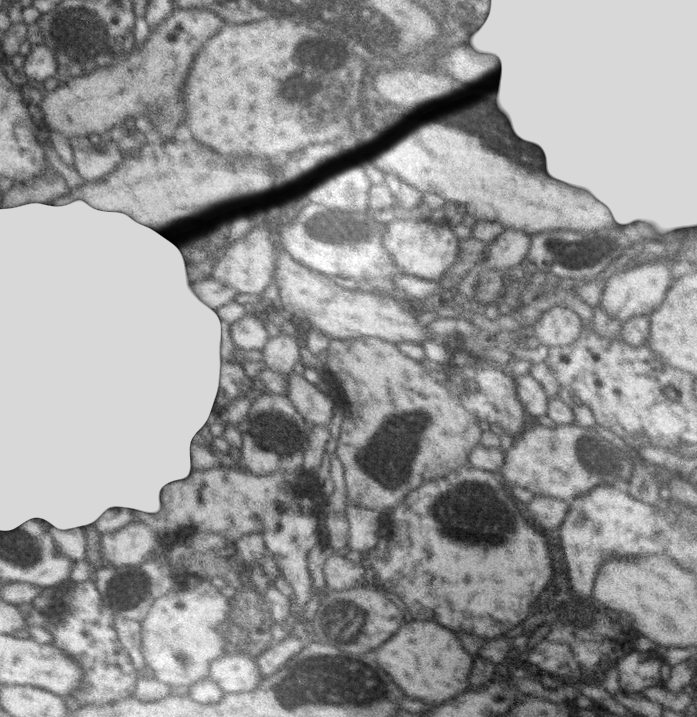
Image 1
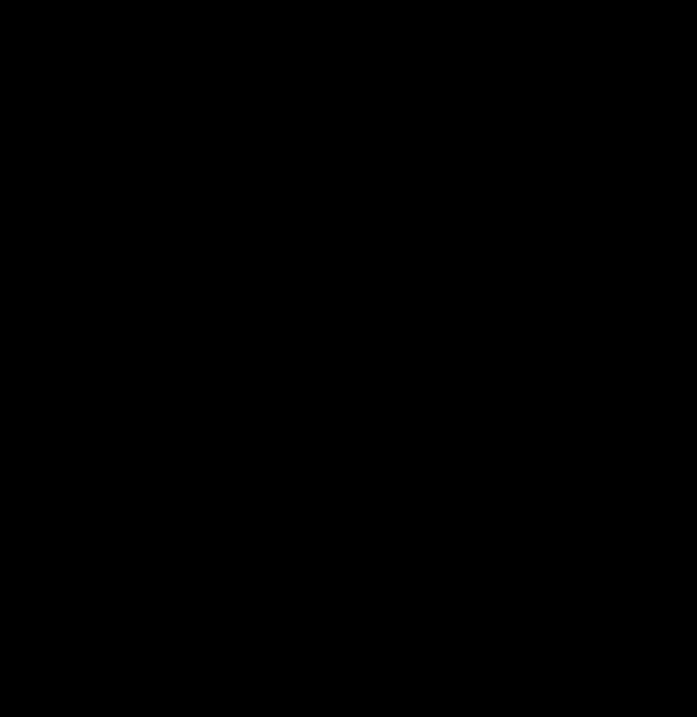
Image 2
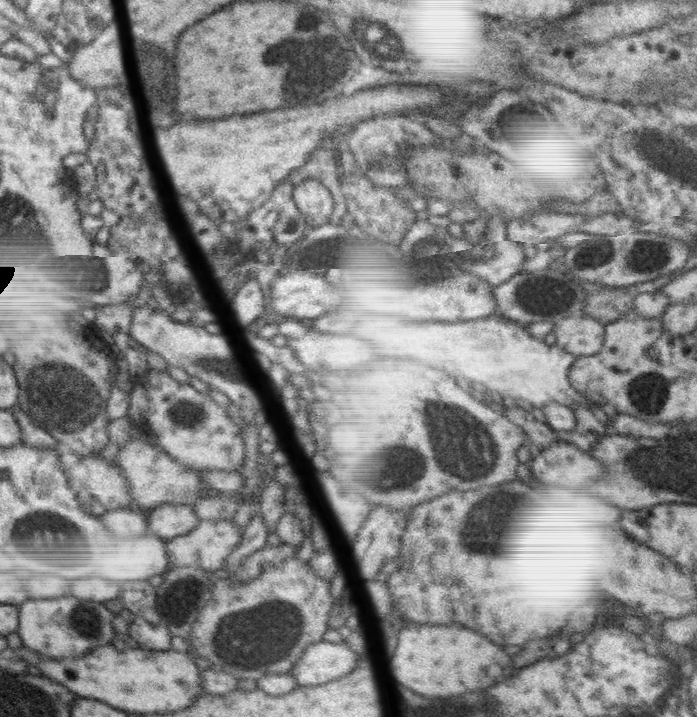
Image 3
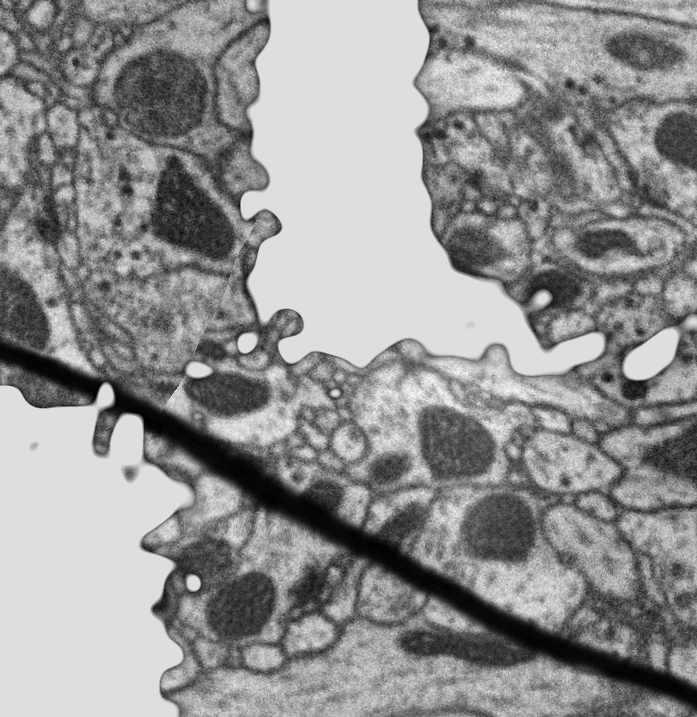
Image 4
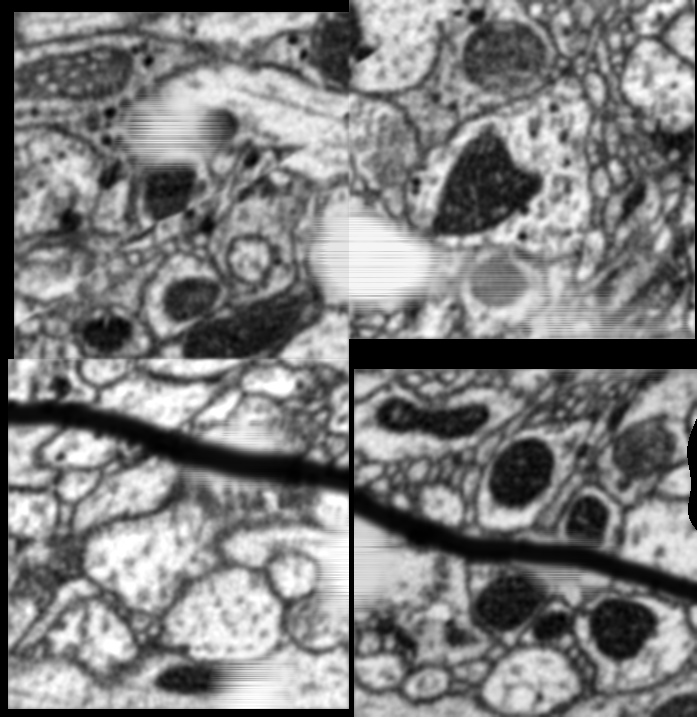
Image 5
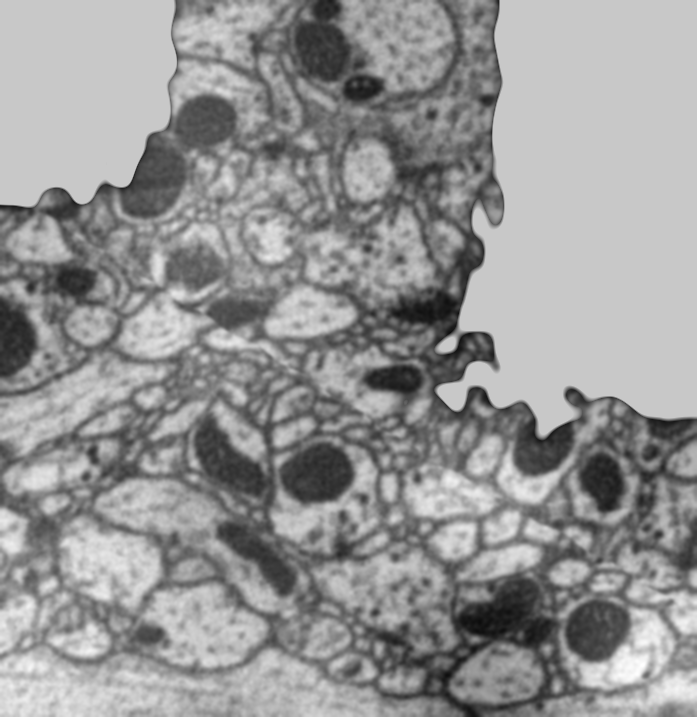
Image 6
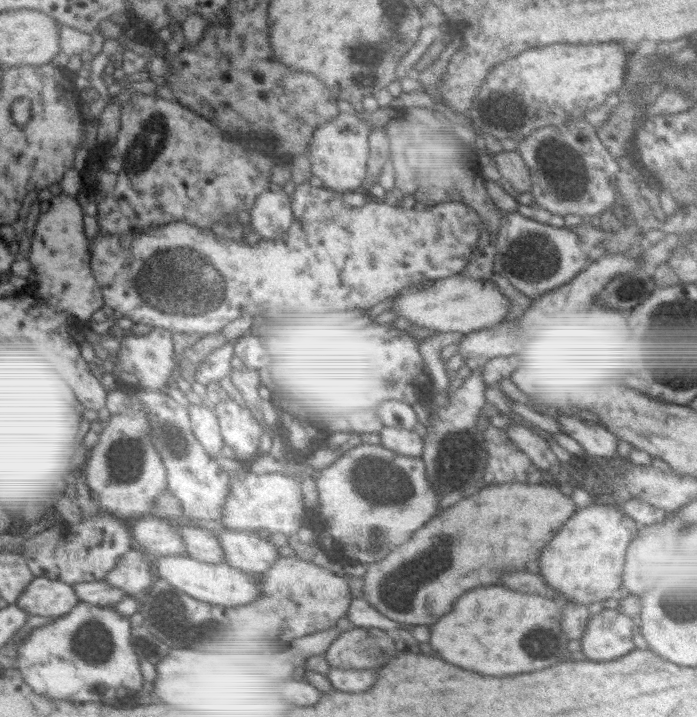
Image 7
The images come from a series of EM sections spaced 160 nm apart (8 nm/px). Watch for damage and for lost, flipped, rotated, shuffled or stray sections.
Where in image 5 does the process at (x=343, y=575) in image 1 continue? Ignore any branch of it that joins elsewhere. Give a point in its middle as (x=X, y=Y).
(x=293, y=577)

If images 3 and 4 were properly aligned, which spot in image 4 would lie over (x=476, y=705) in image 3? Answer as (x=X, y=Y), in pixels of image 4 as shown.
(x=496, y=655)

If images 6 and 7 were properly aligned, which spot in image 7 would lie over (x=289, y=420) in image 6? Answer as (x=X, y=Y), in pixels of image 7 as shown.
(x=393, y=429)

